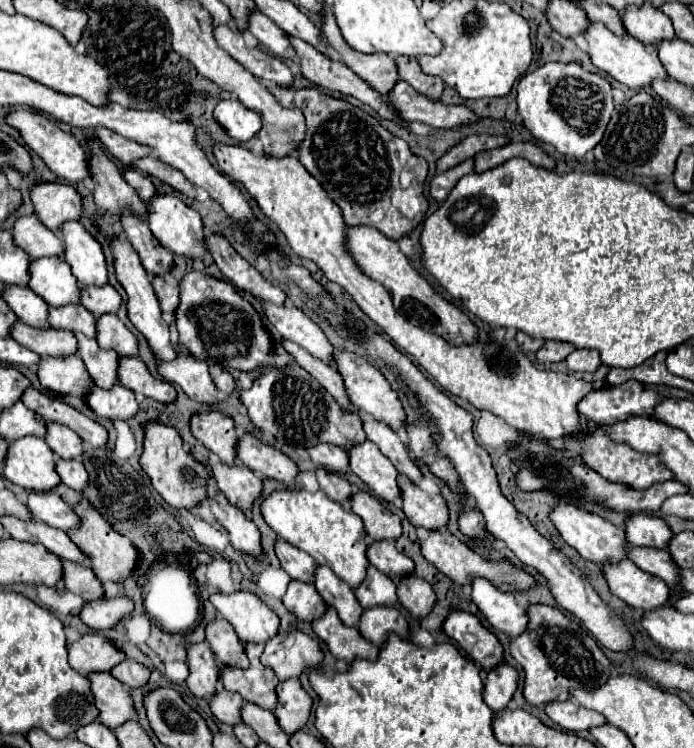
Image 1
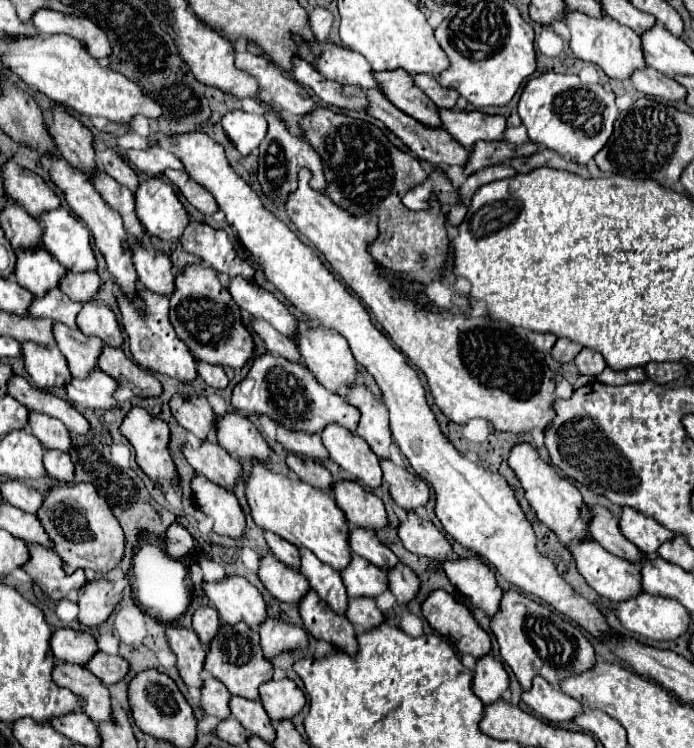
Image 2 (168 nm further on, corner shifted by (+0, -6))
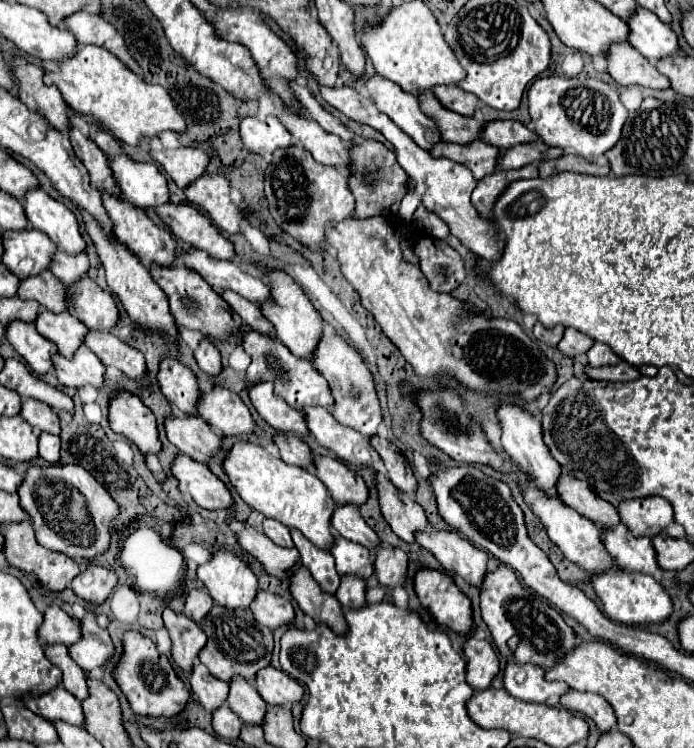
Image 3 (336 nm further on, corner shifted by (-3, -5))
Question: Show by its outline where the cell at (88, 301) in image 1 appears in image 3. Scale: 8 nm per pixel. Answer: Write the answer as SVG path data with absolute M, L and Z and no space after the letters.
M63 251L55 253L55 261L51 263L51 273L61 279L67 287L77 283L83 275L89 271L89 259L85 253L79 253L77 257L69 257Z

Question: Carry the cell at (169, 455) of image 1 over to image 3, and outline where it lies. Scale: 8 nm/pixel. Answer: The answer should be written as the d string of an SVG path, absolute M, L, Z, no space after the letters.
M115 393L109 405L109 425L115 433L121 433L135 443L143 455L161 453L155 415L139 401L139 397L131 393Z

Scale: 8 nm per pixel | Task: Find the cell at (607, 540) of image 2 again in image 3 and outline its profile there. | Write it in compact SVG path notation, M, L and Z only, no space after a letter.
M561 475L559 495L563 503L573 507L577 513L587 517L589 521L593 521L597 527L615 529L619 525L617 509L609 501L597 497L587 483L569 475Z

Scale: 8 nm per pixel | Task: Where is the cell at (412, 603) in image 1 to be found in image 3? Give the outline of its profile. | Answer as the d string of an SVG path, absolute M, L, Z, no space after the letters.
M391 545L379 547L375 551L375 575L389 589L403 587L407 579L407 555Z

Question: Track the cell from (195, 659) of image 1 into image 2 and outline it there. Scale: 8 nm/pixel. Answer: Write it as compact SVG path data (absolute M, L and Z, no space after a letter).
M168 626L166 636L170 642L172 652L178 658L178 672L186 686L202 686L202 670L204 670L204 658L206 650L202 642L196 638L196 634L182 626Z

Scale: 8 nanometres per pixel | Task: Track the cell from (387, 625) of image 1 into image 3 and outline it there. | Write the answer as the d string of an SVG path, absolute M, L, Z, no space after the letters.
M343 577L339 595L335 595L345 611L349 609L363 609L367 605L365 597L365 581L359 581L357 577Z

